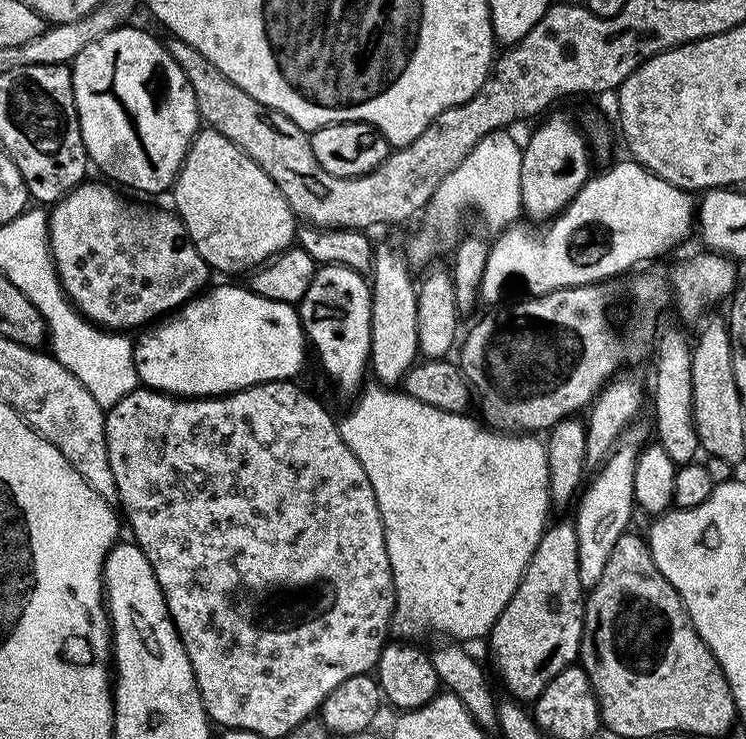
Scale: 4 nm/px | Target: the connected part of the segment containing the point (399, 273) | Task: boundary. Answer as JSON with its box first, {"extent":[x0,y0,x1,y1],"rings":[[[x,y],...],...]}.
{"extent":[368,245,420,386],"rings":[[[379,245],[370,273],[372,290],[372,317],[370,318],[370,354],[368,362],[371,375],[376,375],[381,385],[396,386],[412,369],[420,356],[418,346],[418,291],[417,281],[408,273],[409,261],[405,253],[390,245]]]}

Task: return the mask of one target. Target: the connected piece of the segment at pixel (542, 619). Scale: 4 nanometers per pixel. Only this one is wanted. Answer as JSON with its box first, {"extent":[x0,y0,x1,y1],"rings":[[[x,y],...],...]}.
{"extent":[486,523,586,702],"rings":[[[574,523],[554,524],[545,527],[542,538],[538,542],[538,546],[534,550],[534,554],[522,574],[522,582],[518,582],[518,590],[514,590],[514,598],[510,598],[510,602],[506,602],[506,610],[502,610],[502,614],[498,614],[498,618],[494,622],[492,631],[486,640],[486,643],[492,647],[492,660],[496,663],[496,672],[500,675],[500,680],[504,683],[505,690],[508,691],[505,693],[520,702],[534,702],[537,700],[542,694],[542,690],[546,690],[546,686],[550,686],[550,682],[554,682],[555,676],[562,674],[562,670],[566,670],[571,664],[577,663],[580,654],[580,643],[584,637],[584,602],[586,599],[586,589],[580,584],[578,578],[578,537],[575,533]]]}

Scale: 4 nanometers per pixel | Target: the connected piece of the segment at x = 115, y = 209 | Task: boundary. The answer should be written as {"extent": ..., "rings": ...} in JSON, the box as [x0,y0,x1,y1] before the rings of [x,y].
{"extent":[48,183,210,330],"rings":[[[82,183],[51,205],[48,249],[52,251],[52,261],[56,263],[56,273],[65,294],[86,319],[109,330],[140,330],[184,307],[209,283],[210,269],[202,254],[198,254],[179,216],[160,208],[139,212],[108,184]]]}

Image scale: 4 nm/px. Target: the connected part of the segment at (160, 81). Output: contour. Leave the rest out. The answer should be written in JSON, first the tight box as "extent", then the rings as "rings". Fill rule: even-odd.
{"extent":[70,26,201,193],"rings":[[[123,26],[102,34],[78,53],[70,64],[82,142],[89,161],[95,167],[97,164],[106,175],[113,176],[108,178],[117,185],[125,184],[140,192],[167,193],[176,182],[188,147],[192,145],[197,132],[201,131],[198,102],[182,66],[174,62],[167,47],[159,44],[150,33],[130,27]]]}

